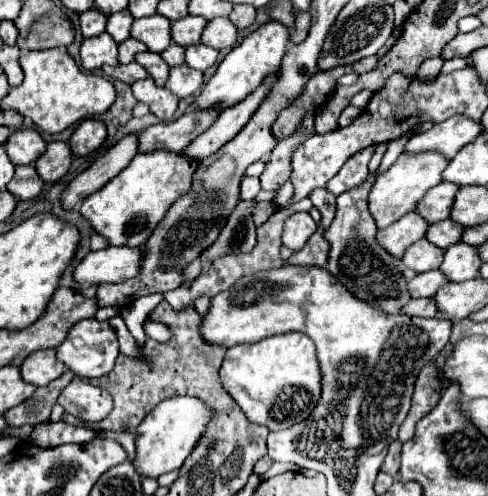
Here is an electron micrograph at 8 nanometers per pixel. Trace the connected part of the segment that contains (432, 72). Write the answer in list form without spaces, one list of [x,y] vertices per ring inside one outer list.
[[[430,58],[430,60],[424,60],[420,64],[420,70],[418,70],[418,80],[432,80],[434,76],[438,76],[440,68],[442,68],[442,58]]]

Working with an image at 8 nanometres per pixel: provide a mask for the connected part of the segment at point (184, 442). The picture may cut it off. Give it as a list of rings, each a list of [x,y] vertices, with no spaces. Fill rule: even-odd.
[[[172,396],[160,402],[136,428],[136,460],[134,468],[142,476],[158,478],[164,472],[176,470],[194,450],[194,444],[202,438],[208,428],[208,422],[214,418],[214,410],[208,404],[202,404],[196,396]]]

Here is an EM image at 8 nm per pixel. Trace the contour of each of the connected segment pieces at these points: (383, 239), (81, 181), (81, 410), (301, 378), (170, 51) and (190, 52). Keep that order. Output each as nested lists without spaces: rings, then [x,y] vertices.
[[[412,210],[406,216],[402,216],[400,220],[396,220],[394,224],[390,224],[388,228],[380,230],[376,240],[392,256],[402,258],[402,252],[406,252],[406,248],[410,244],[414,244],[426,236],[426,228],[430,228],[430,224],[426,224],[426,220],[422,220],[422,216],[418,216],[418,212]]]
[[[126,134],[104,156],[100,156],[88,170],[78,174],[68,184],[68,188],[62,192],[64,208],[78,208],[82,204],[80,202],[82,198],[96,192],[118,172],[122,172],[136,154],[138,154],[138,134]]]
[[[74,378],[58,396],[58,404],[68,412],[86,422],[98,422],[112,410],[112,396],[92,386],[88,380]]]
[[[300,332],[278,334],[254,344],[236,344],[228,348],[220,380],[246,418],[266,426],[270,432],[286,430],[308,420],[322,394],[322,372],[314,342]]]
[[[170,44],[160,56],[166,60],[166,64],[168,64],[170,68],[184,64],[184,48],[178,46],[178,44]]]
[[[196,44],[196,46],[188,46],[186,48],[186,64],[194,70],[208,70],[218,58],[218,50],[208,48],[204,44]]]

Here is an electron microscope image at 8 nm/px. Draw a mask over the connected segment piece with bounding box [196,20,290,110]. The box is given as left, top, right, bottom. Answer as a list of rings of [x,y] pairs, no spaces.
[[[268,20],[266,24],[262,24],[260,28],[256,28],[252,34],[248,34],[244,38],[242,44],[238,44],[236,48],[232,48],[232,52],[218,64],[214,76],[208,80],[208,84],[204,86],[202,94],[196,100],[196,108],[210,108],[214,104],[222,104],[222,108],[234,106],[236,102],[244,100],[246,94],[250,94],[266,76],[270,76],[272,72],[278,70],[286,50],[288,50],[288,28],[278,22],[278,20]]]

